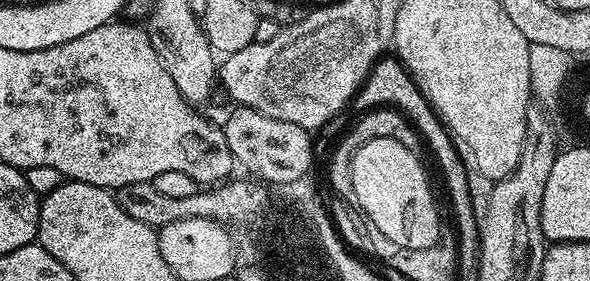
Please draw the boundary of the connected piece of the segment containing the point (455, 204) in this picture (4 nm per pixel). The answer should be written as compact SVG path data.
M387 55L374 64L368 78L365 79L357 94L354 95L351 107L352 110L357 110L357 113L364 113L381 106L387 107L390 105L397 108L411 122L421 137L426 150L429 149L433 155L443 177L445 189L451 203L454 228L465 227L465 231L473 231L473 235L480 232L479 217L472 205L466 162L462 152L455 149L454 141L445 124L438 117L437 112L430 103L426 101L426 98L423 97L422 91L418 89L417 83L410 77L400 60Z

